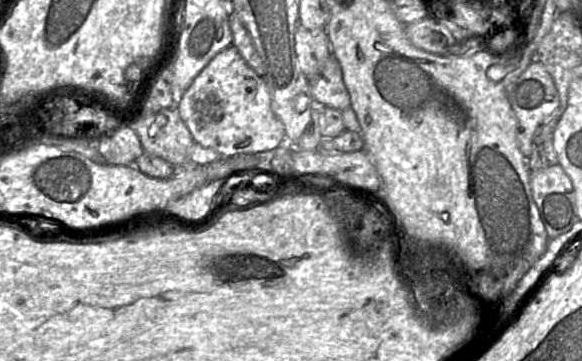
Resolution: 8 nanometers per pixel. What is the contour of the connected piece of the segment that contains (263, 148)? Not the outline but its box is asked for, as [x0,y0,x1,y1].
[177,45,286,157]

